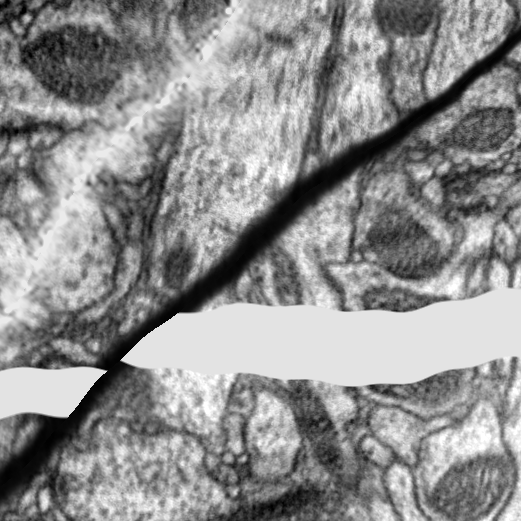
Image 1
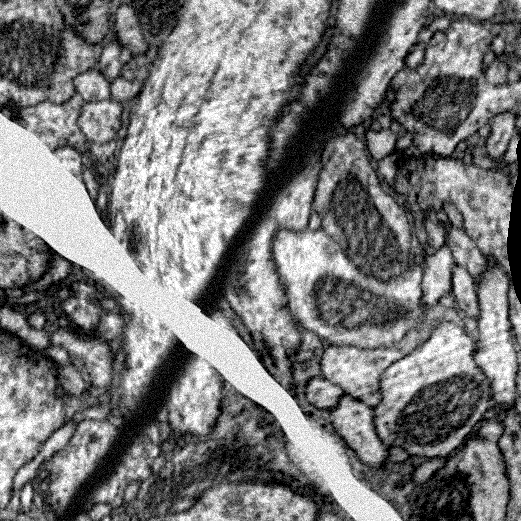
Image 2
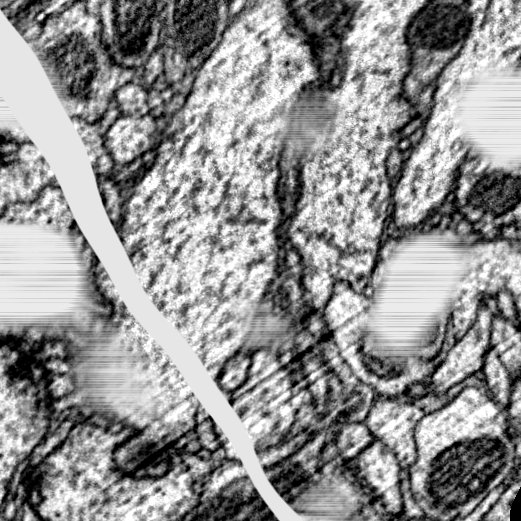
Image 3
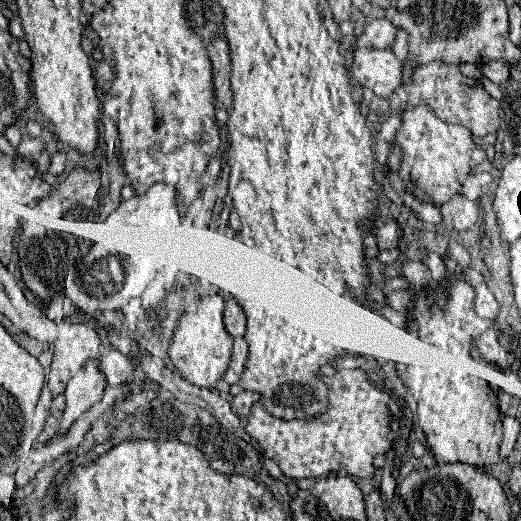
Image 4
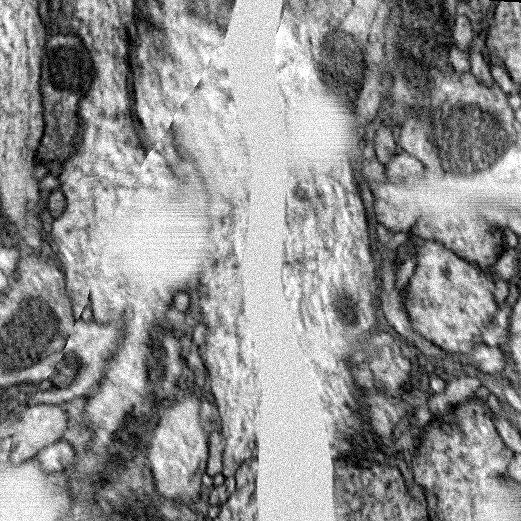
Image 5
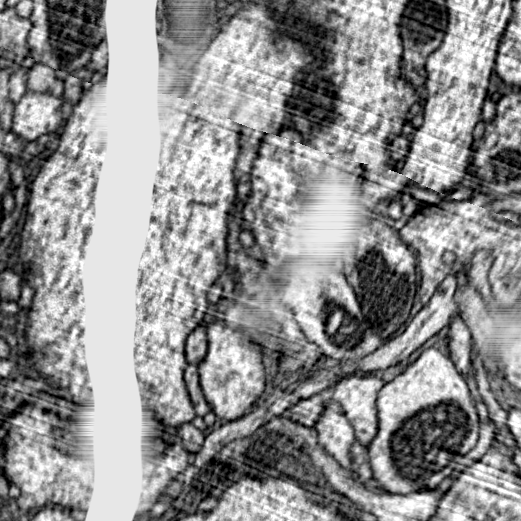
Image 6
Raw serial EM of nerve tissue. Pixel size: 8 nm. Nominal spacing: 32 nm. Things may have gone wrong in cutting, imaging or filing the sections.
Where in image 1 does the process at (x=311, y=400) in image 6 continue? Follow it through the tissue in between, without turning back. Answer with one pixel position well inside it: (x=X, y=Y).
(x=378, y=454)

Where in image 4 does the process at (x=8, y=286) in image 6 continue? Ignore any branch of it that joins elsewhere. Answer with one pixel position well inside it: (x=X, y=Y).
(x=387, y=236)

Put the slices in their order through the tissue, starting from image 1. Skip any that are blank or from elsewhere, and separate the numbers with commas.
1, 5, 2, 3, 4, 6

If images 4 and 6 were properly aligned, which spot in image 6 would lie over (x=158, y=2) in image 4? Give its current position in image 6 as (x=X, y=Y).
(x=357, y=99)

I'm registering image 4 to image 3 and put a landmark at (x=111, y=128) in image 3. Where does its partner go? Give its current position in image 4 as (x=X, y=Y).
(x=399, y=65)

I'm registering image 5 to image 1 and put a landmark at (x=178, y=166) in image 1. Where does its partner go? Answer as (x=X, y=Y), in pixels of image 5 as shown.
(x=354, y=206)

